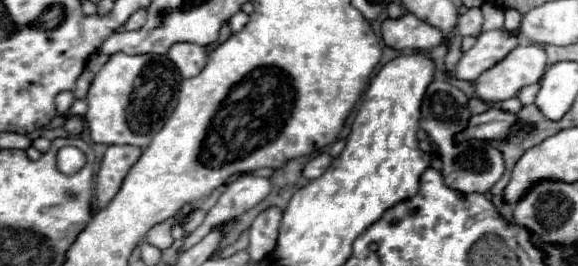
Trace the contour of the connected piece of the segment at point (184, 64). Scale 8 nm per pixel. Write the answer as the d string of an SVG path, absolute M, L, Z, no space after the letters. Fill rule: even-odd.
M175 43L167 57L177 65L179 73L187 77L195 77L207 63L207 53L203 47L195 43Z

